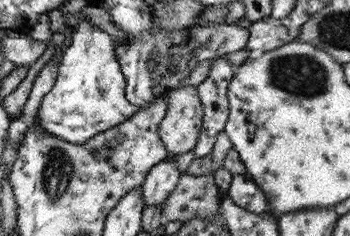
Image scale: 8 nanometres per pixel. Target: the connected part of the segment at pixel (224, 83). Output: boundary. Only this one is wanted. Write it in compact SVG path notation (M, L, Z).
M241 50L215 59L208 77L197 87L199 96L203 100L204 121L199 142L193 150L195 157L206 157L211 154L217 135L224 131L229 116L227 90L230 81L243 61L253 55L250 50Z

